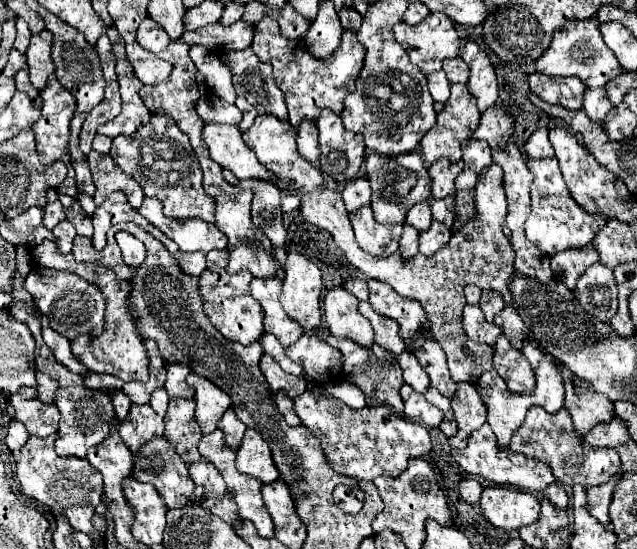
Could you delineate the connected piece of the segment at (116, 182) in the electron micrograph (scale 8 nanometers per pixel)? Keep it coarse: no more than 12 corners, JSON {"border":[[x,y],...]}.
{"border":[[88,156],[96,174],[94,200],[112,190],[126,194],[132,208],[140,208],[144,192],[140,184],[112,164],[108,156]]}

